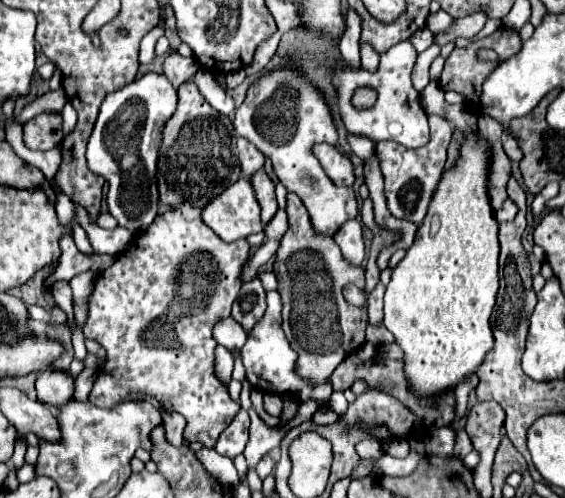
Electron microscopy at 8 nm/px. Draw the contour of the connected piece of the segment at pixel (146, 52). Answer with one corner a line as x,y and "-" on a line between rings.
158,25
158,27
154,27
154,29
142,39
142,43
140,43
140,63
148,63
148,61
154,59
154,45
156,45
156,41
158,41
162,35
164,35
164,27

